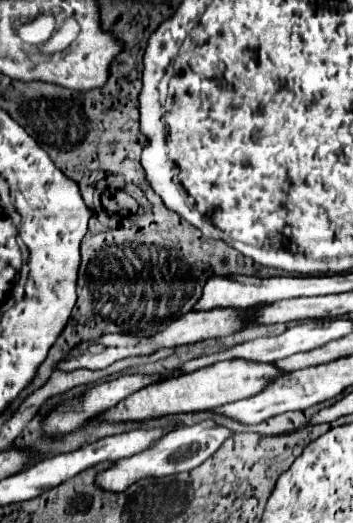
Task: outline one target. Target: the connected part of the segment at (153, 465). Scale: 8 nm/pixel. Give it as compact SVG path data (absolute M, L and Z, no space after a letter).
M206 419L206 421L192 425L192 427L176 429L172 433L168 433L166 437L162 437L148 451L116 461L114 467L110 467L108 471L104 471L102 475L96 477L96 483L108 491L124 491L128 485L136 483L138 479L144 479L144 477L160 477L160 475L174 475L174 473L182 473L182 471L192 471L194 467L204 463L230 435L232 435L232 431L228 427L216 425L212 419Z

